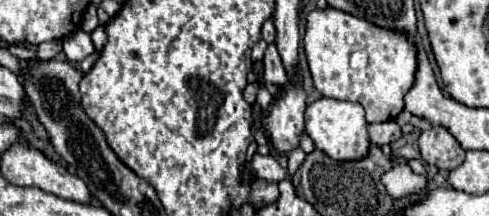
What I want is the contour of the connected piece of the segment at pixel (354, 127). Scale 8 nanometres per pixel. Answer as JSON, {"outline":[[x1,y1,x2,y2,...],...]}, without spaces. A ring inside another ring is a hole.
{"outline":[[321,97,305,109,305,133,313,139,315,147,325,151,331,159,361,159,369,151,369,135,365,111,359,103]]}

